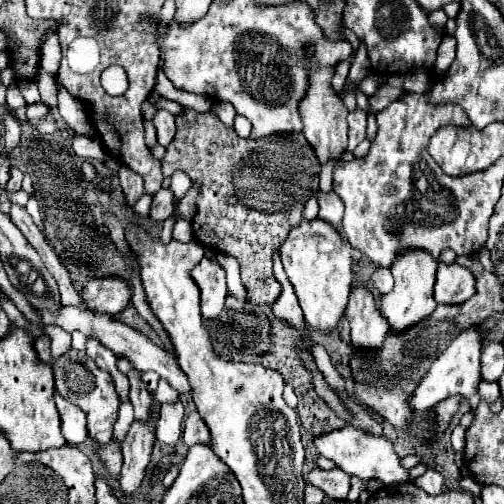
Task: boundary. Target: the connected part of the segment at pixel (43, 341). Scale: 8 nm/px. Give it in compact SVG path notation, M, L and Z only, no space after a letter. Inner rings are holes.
M46 335L36 339L36 353L38 353L38 359L44 361L44 363L48 363L52 359L52 355L50 355L50 339Z

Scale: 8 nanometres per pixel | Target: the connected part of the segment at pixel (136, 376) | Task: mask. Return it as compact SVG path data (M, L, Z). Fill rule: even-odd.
M118 359L118 369L130 377L132 383L132 407L134 407L134 419L148 419L148 403L152 401L152 395L146 391L140 373L130 365L126 359Z

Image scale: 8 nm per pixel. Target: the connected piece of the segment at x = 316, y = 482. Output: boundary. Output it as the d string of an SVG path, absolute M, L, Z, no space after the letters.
M312 469L304 475L304 481L322 489L330 499L346 499L348 491L350 491L350 475L346 475L344 471L340 469L328 469L328 471L322 471L322 469Z

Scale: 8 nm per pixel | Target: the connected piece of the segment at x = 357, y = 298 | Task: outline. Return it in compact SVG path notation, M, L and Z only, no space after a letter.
M366 287L352 289L346 317L350 321L350 339L354 349L378 351L382 347L388 333L388 323L382 319L376 299Z

